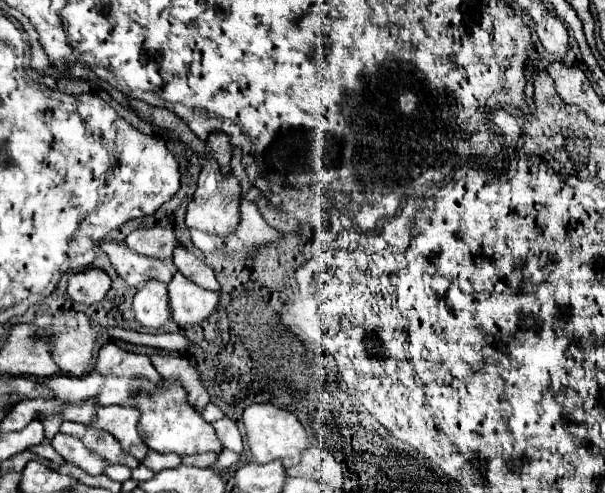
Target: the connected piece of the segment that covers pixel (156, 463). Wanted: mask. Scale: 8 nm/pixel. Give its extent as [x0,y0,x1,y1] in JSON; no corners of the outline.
[142,450,182,472]

